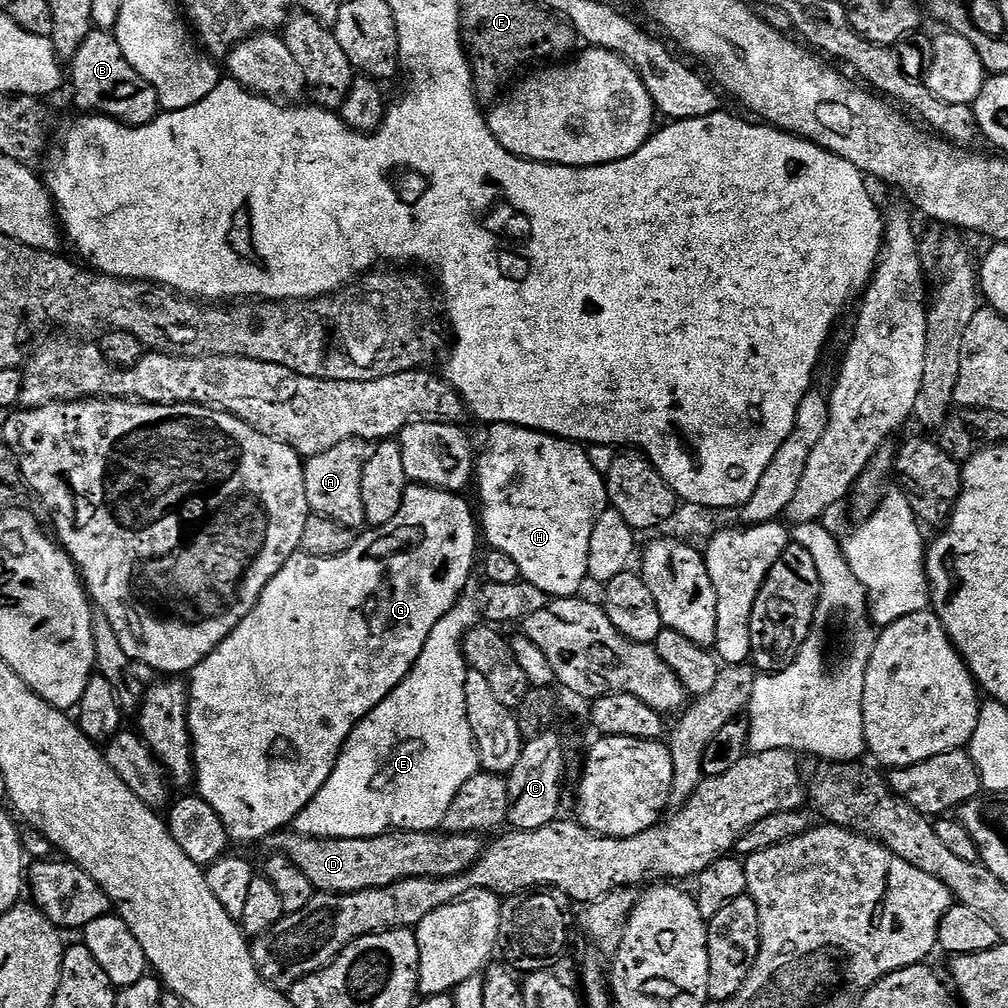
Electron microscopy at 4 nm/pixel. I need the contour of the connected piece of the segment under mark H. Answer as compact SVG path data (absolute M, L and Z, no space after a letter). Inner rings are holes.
M493 424L487 429L488 441L484 444L484 449L480 452L480 508L478 504L478 516L482 521L482 536L489 540L491 547L503 554L508 554L510 557L514 558L515 562L518 564L518 570L520 571L521 577L523 579L530 581L534 586L538 586L538 590L542 590L550 598L572 598L577 595L576 592L579 590L583 584L586 584L588 580L588 559L590 558L590 534L594 530L594 522L596 517L600 515L601 512L605 511L609 507L608 502L608 486L605 477L598 474L598 470L594 470L594 466L590 466L590 458L588 457L587 451L581 445L570 441L561 440L558 436L549 436L547 432L535 432L529 428L519 428L513 424Z

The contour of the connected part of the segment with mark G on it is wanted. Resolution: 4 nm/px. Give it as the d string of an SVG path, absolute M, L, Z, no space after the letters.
M413 483L402 498L402 510L398 510L398 514L394 514L394 518L390 518L390 522L382 527L357 535L354 546L350 546L346 554L334 558L318 558L296 551L288 559L286 566L282 566L282 570L278 570L278 574L270 578L254 610L250 610L250 614L246 614L242 622L238 622L235 630L192 669L187 685L188 734L192 738L194 788L200 797L210 802L210 806L214 806L218 818L222 818L222 826L226 826L229 841L263 841L274 833L287 829L295 821L296 815L312 801L314 794L322 790L326 778L330 778L340 751L344 749L344 743L348 741L358 722L365 720L407 678L414 662L418 662L418 654L422 654L422 646L426 646L426 638L430 638L430 630L434 630L441 618L460 603L465 595L464 587L472 576L472 567L475 564L477 567L478 564L478 520L474 515L473 505L471 508L463 498L463 495L444 488Z

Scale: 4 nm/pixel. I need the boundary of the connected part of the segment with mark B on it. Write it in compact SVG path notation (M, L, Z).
M94 30L82 42L76 55L70 61L70 88L72 100L84 114L99 114L121 124L148 124L161 111L158 94L122 54L122 46L116 44L115 35L108 30Z

